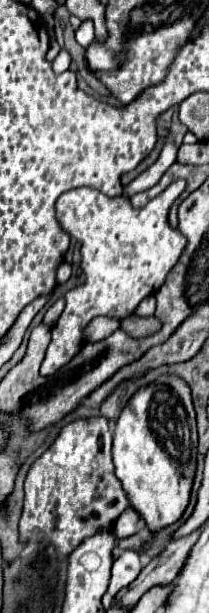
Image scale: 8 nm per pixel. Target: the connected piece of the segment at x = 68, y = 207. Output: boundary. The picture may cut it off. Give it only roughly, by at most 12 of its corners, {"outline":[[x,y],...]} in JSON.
{"outline":[[176,180],[140,210],[74,188],[56,200],[86,282],[68,290],[40,366],[80,352],[94,316],[126,318],[186,246]]}

